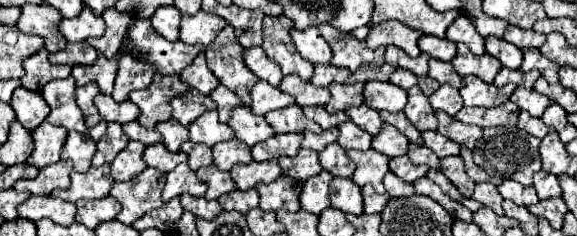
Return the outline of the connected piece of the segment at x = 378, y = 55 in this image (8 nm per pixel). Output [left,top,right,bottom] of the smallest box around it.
[318,24,386,72]

